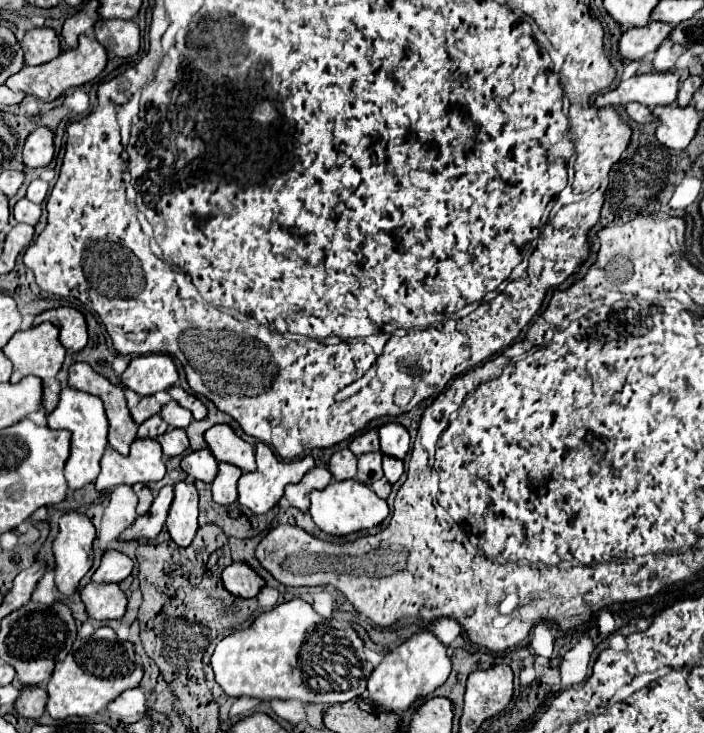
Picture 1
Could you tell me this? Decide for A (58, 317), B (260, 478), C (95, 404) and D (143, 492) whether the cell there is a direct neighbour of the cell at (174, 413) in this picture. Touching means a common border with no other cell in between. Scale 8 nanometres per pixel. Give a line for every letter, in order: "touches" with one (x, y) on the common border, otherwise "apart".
A: apart
B: apart
C: apart
D: apart

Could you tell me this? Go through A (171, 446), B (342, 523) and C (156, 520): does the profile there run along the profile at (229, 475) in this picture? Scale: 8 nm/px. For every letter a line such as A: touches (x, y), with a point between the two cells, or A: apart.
A: apart
B: apart
C: apart

